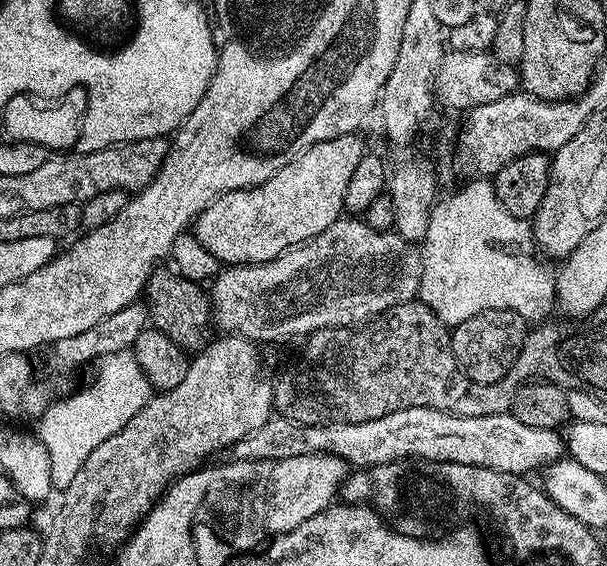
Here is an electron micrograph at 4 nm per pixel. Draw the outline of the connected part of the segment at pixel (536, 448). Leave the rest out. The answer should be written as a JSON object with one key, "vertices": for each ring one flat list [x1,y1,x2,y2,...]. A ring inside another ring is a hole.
{"vertices":[[413,407,388,413,384,417,376,417,376,421,360,421,359,423,328,423,325,425,308,425,303,427,293,419,271,417,260,429,248,433,232,448,234,459,256,461,257,459,283,459,284,457,304,457,325,451,338,455,351,468,365,469,394,463,398,459,427,459,437,463,459,463,460,465,476,465,484,469,492,469,509,475,525,476,526,471,545,468,547,463,554,463,564,455,564,439,557,430,536,429,532,425,524,425,524,421,516,421,512,414,489,415,488,417,460,417,447,411,437,411,431,407]]}

